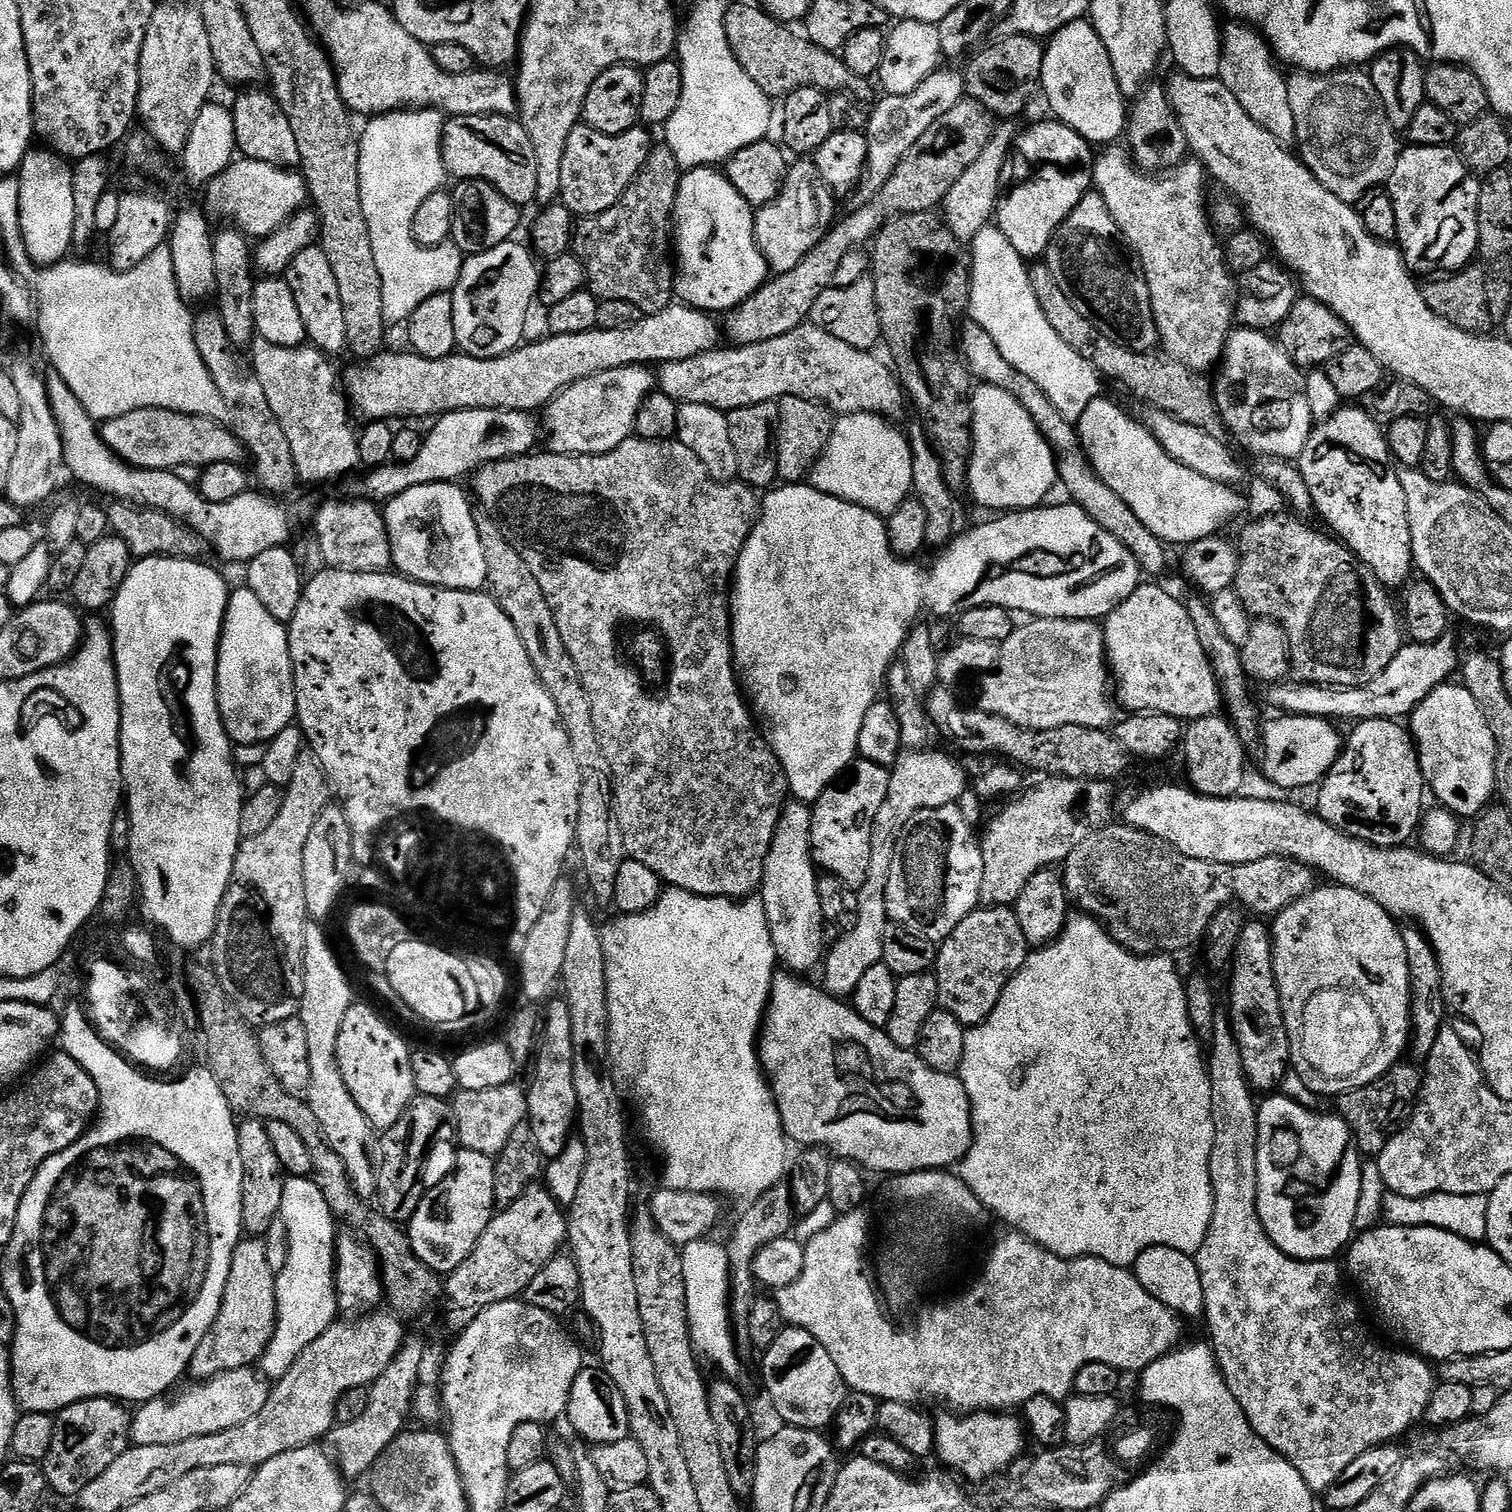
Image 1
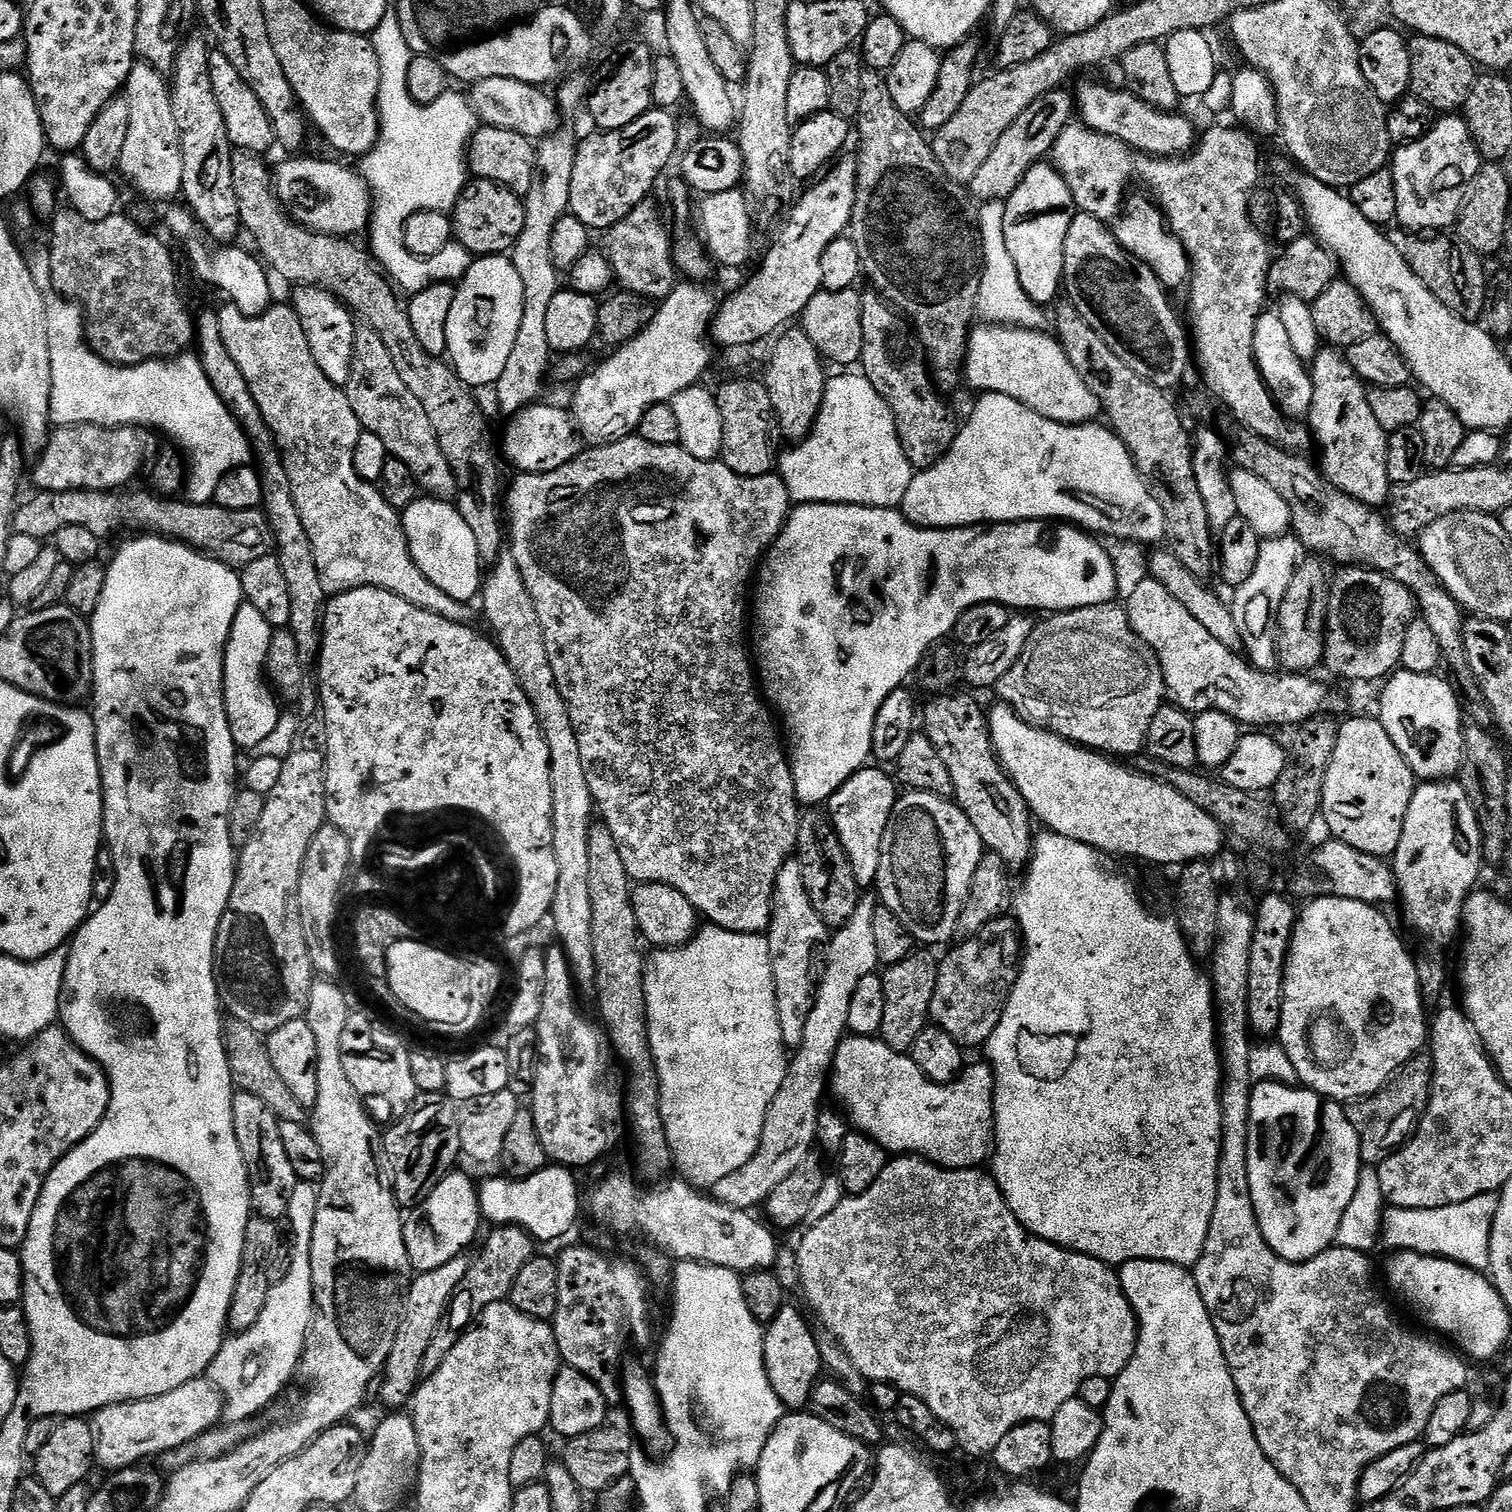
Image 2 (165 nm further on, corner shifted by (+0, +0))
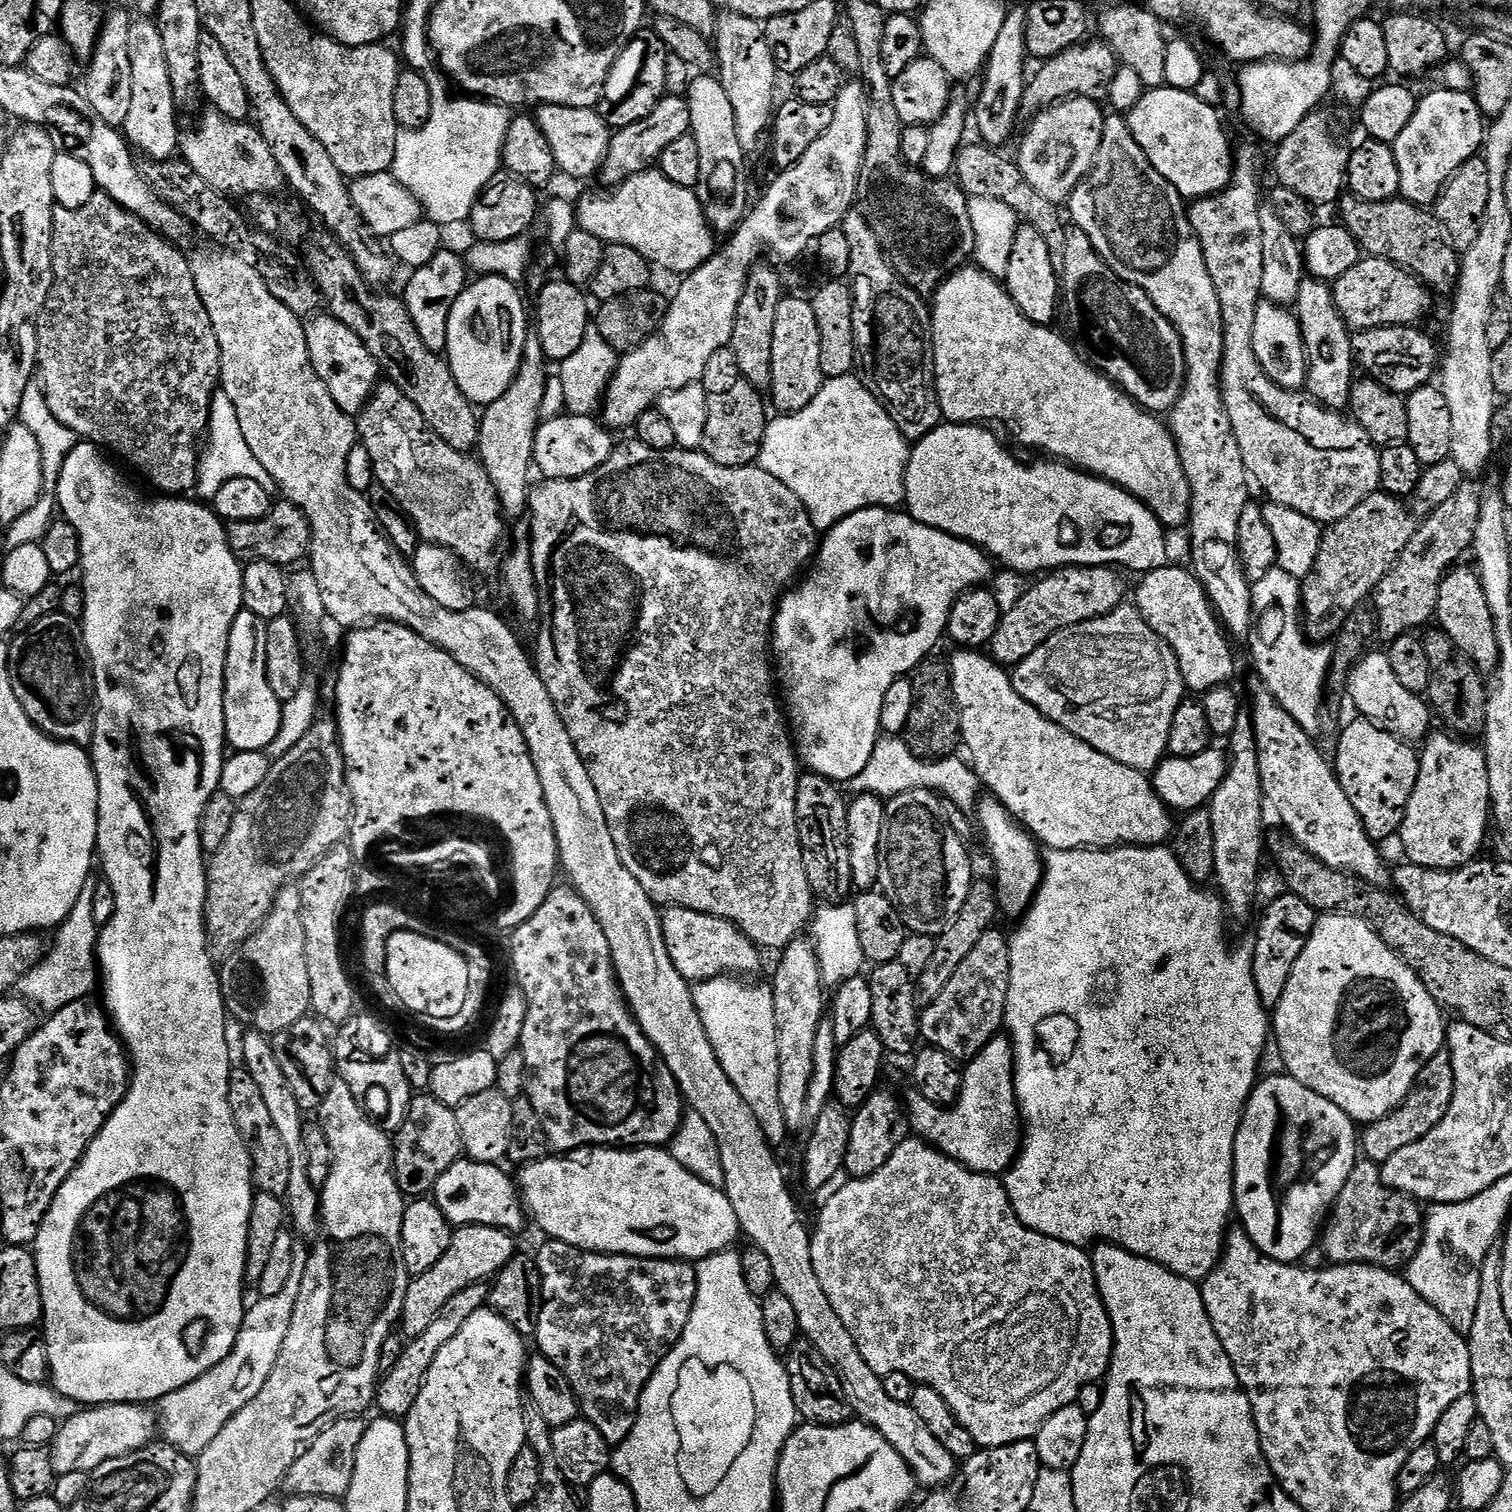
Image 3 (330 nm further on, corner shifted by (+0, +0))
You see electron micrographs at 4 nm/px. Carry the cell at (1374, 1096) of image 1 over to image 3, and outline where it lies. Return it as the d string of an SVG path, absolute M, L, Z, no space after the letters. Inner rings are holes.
M1441 1050L1426 1062L1426 1066L1418 1074L1412 1093L1406 1097L1393 1112L1386 1114L1378 1122L1367 1125L1359 1133L1358 1148L1363 1159L1373 1160L1374 1163L1385 1164L1393 1154L1398 1154L1406 1146L1426 1138L1442 1118L1446 1118L1446 1110L1450 1110L1450 1102L1454 1098L1454 1066L1450 1062L1447 1050Z

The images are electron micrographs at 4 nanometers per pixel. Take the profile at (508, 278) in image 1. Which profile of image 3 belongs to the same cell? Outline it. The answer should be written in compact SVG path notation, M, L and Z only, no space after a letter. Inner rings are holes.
M482 276L473 279L458 294L458 302L450 310L450 326L448 327L448 350L446 359L462 394L471 400L473 405L487 406L510 386L518 366L524 361L526 338L530 335L530 316L524 313L524 300L520 297L521 289L501 276Z

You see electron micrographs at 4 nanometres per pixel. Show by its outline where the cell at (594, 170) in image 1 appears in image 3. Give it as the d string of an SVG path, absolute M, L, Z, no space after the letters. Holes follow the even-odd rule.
M667 94L654 106L654 110L642 122L634 122L634 126L626 126L613 131L612 141L608 147L608 153L604 159L604 165L600 167L598 180L607 186L625 184L631 176L639 172L647 172L659 161L662 150L671 146L678 138L689 135L690 106L683 96L669 96Z

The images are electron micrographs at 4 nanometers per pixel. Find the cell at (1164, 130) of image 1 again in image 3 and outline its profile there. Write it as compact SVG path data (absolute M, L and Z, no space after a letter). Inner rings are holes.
M1143 3L1136 4L1112 4L1100 16L1099 39L1114 50L1117 61L1120 64L1130 66L1130 70L1138 73L1142 78L1145 89L1165 87L1166 78L1166 50L1169 37L1164 36L1165 21L1145 8Z

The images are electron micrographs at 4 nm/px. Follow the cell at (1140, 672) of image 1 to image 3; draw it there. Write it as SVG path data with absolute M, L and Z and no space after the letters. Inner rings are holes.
M1165 566L1153 572L1143 573L1140 585L1136 588L1134 606L1146 618L1150 630L1158 634L1174 650L1178 658L1178 666L1182 670L1185 689L1192 694L1203 694L1212 688L1223 688L1229 683L1232 676L1232 648L1229 637L1226 635L1217 615L1212 611L1212 604L1204 593L1204 587L1196 573L1184 568Z

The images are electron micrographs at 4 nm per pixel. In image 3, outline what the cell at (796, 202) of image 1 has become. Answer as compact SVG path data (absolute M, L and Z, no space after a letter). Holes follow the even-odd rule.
M659 170L639 172L609 192L612 192L609 196L592 192L578 200L576 222L586 234L594 234L594 238L605 244L630 246L630 250L638 250L657 269L679 274L698 270L716 251L717 237L708 225L695 191L670 182Z

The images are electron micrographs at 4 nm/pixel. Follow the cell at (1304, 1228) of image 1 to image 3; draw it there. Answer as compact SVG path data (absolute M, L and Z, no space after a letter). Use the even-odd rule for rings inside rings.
M1287 1074L1270 1076L1257 1083L1256 1087L1252 1089L1252 1097L1248 1099L1248 1104L1244 1107L1244 1117L1240 1120L1240 1129L1236 1135L1236 1145L1234 1146L1234 1212L1238 1220L1240 1216L1239 1223L1254 1242L1254 1246L1258 1246L1258 1250L1263 1256L1269 1256L1270 1259L1283 1264L1294 1264L1303 1261L1305 1254L1317 1247L1322 1225L1327 1221L1338 1194L1342 1194L1342 1188L1346 1186L1346 1180L1350 1178L1357 1159L1357 1125L1342 1110L1338 1110L1338 1106L1334 1106L1334 1102L1322 1098L1322 1094L1314 1094L1314 1090L1302 1086L1302 1082L1298 1082Z

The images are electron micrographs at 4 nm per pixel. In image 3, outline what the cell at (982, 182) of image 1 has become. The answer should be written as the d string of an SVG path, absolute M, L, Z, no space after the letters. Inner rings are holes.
M1099 38L1092 39L1062 50L1062 54L1058 54L1052 60L1043 61L1037 67L1040 69L1037 70L1036 77L1033 80L1031 77L1024 85L1020 103L1021 121L1031 122L1037 114L1049 108L1051 104L1061 104L1070 96L1081 96L1097 102L1107 101L1110 94L1110 81L1114 78L1118 61L1114 50L1110 50L1108 44Z

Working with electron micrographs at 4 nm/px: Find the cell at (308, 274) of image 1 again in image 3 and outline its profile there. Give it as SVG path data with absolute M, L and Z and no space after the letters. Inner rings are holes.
M317 314L304 324L306 334L306 350L310 350L310 362L314 366L314 374L322 378L322 386L330 390L330 398L338 402L338 406L347 416L355 417L366 406L372 396L382 369L376 360L366 350L362 338L350 330L334 315Z

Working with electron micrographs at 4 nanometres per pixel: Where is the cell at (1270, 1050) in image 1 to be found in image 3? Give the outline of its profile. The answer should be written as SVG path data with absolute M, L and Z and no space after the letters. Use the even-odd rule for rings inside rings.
M1283 895L1274 897L1265 906L1260 925L1256 928L1256 945L1250 948L1254 986L1258 986L1258 998L1269 1010L1282 1002L1286 982L1290 982L1290 970L1294 970L1294 962L1298 962L1298 954L1302 954L1302 946L1306 946L1318 919L1318 913L1309 904L1302 902L1302 898Z

